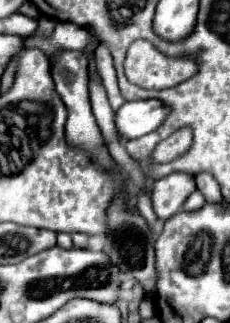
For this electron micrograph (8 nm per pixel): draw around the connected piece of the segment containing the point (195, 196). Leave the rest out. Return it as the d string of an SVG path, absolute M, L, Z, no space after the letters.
M196 190L196 192L192 192L192 196L184 202L182 210L184 210L184 212L196 212L196 210L202 210L202 208L204 208L204 204L206 204L204 196Z

